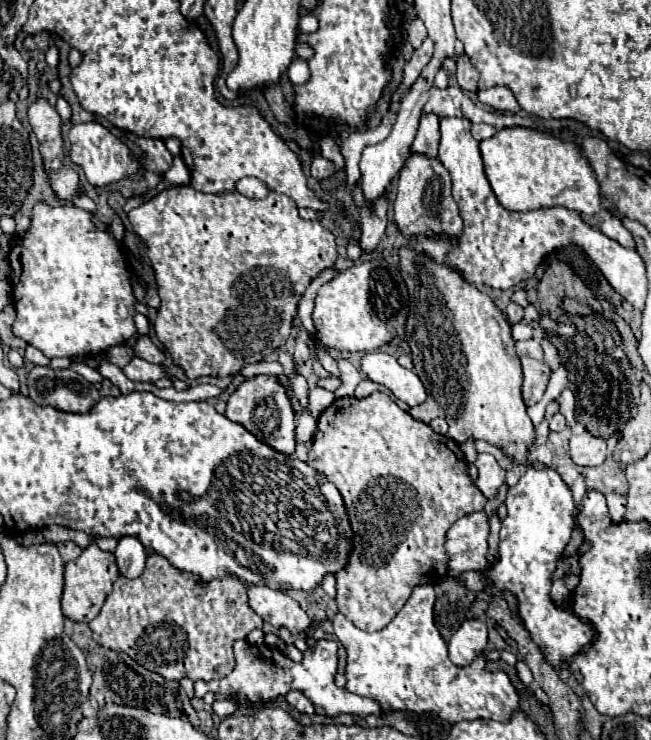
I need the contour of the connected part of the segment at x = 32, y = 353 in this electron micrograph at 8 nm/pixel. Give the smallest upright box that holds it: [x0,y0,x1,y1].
[25,346,49,366]

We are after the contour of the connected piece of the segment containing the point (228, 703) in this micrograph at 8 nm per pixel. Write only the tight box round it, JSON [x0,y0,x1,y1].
[213,698,237,718]

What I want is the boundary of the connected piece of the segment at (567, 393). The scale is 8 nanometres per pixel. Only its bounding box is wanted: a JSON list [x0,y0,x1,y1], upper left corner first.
[559,390,575,426]

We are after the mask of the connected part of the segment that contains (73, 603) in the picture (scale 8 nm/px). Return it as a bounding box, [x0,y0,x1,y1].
[61,544,119,624]

